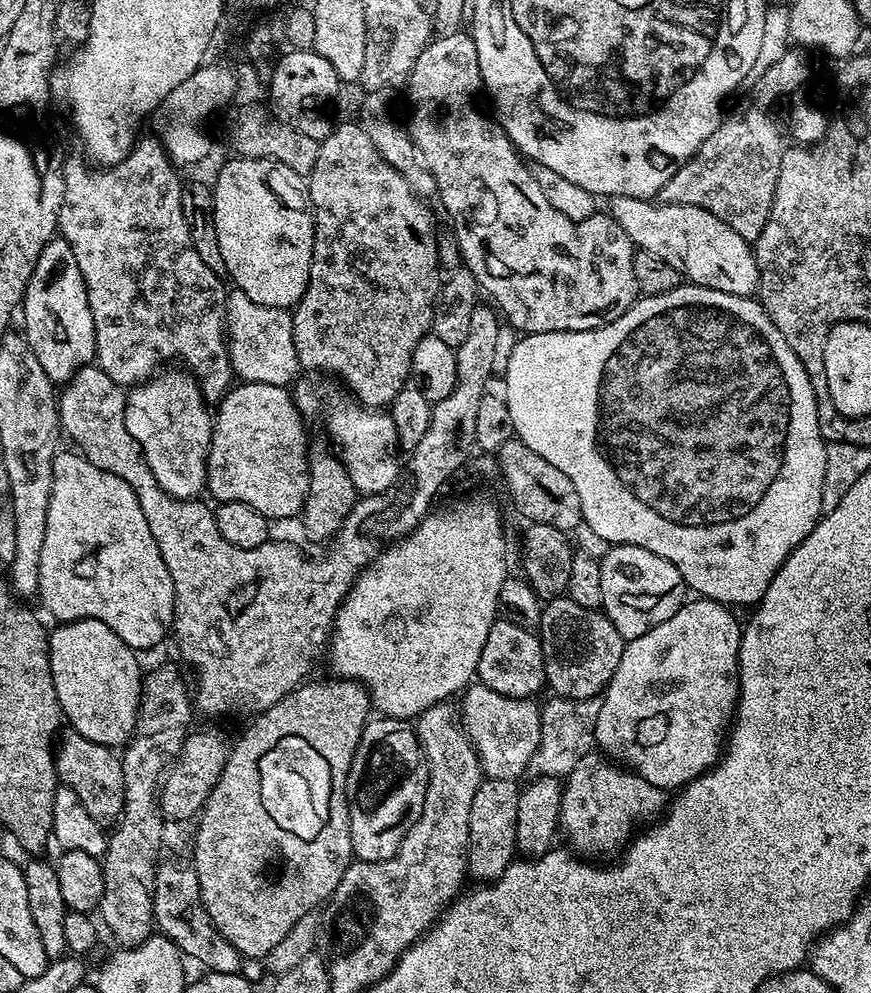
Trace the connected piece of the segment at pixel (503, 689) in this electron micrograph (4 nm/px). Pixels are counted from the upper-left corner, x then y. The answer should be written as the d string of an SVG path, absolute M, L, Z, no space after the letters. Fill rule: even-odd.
M498 618L490 626L490 634L486 634L486 646L482 646L476 676L479 683L490 686L490 690L498 690L498 694L506 694L508 698L526 700L535 697L535 692L545 691L544 655L539 635L533 629Z

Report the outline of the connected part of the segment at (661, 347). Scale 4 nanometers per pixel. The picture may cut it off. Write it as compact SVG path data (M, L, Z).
M681 282L666 294L640 296L636 303L630 306L630 310L626 310L626 314L622 314L622 318L618 318L601 328L582 330L581 332L530 332L521 335L516 341L512 355L510 355L508 370L502 381L504 381L502 394L508 399L510 406L513 433L522 442L526 442L532 450L542 454L542 458L546 458L546 462L550 462L550 466L558 466L558 470L562 470L562 474L566 474L566 478L570 478L570 482L574 482L574 490L578 490L578 498L584 515L583 523L586 528L588 524L589 530L598 539L608 540L609 545L633 544L634 546L642 546L646 550L666 558L680 571L685 585L691 591L693 588L696 591L693 593L699 594L701 597L716 600L725 606L737 606L736 604L755 606L759 604L760 599L766 594L774 574L786 562L788 555L812 533L814 526L822 518L822 478L826 474L826 450L824 449L826 441L818 426L818 410L814 402L814 390L810 386L810 378L806 374L802 362L798 362L794 350L790 350L786 338L782 338L778 326L774 326L771 318L764 313L759 299L735 296L734 294L726 294L722 290L703 288L700 284Z

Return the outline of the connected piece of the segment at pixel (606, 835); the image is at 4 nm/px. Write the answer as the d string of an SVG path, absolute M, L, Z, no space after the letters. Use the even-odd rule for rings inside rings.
M600 754L582 757L574 770L568 773L562 787L560 832L568 835L567 847L584 858L608 856L616 851L619 853L631 841L634 835L632 827L639 820L652 815L655 817L666 808L665 789L646 782L646 778L637 772L617 766Z

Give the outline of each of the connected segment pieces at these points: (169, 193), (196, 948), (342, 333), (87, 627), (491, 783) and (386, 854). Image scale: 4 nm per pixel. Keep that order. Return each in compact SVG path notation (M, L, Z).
M143 140L119 164L93 166L83 155L69 160L67 157L62 164L64 201L58 232L70 250L74 250L74 262L82 270L86 311L94 314L94 360L116 384L135 386L153 375L163 360L177 356L184 360L180 361L183 367L195 376L205 401L219 402L234 384L224 318L226 287L218 273L202 262L191 240L191 230L183 216L182 176L176 173L177 165L169 160L159 140Z
M168 860L165 864L155 865L154 875L150 881L155 927L166 938L170 938L170 942L177 944L181 953L189 961L190 959L197 960L204 970L222 974L239 973L242 957L213 926L211 918L208 917L200 902L200 887L195 867L185 864L179 864L176 860Z
M352 122L352 124L340 124L331 129L328 135L323 140L319 141L320 149L317 154L317 161L314 162L312 172L306 176L306 195L308 203L312 209L312 215L316 222L316 233L314 234L314 250L312 251L312 261L310 262L310 278L306 290L302 294L302 298L291 309L292 314L292 333L294 334L294 350L300 356L300 367L304 370L315 370L321 374L331 374L333 377L339 378L342 381L343 387L347 389L351 395L355 396L357 400L366 408L374 408L377 410L384 410L391 405L394 397L398 394L398 390L402 390L409 383L410 373L412 370L412 355L414 354L414 346L423 336L429 335L432 331L432 307L436 305L436 299L440 293L440 286L442 283L442 271L440 272L440 248L436 245L436 224L432 221L432 212L428 209L429 201L425 197L417 194L410 186L410 182L406 178L402 178L402 174L394 166L390 164L382 156L378 154L378 146L374 146L374 142L370 142L370 137L366 135L366 130L362 130L359 123Z
M69 620L60 622L55 625L48 633L48 661L50 662L50 670L54 678L54 690L58 694L58 702L60 710L65 721L70 723L71 731L82 734L86 738L90 738L90 742L98 742L109 746L123 746L128 743L131 735L136 730L136 712L140 709L140 681L142 679L142 667L136 661L137 653L126 646L126 642L122 642L122 638L118 638L118 634L114 634L114 630L110 630L110 626L103 624L101 620Z
M506 778L481 779L478 790L474 794L474 802L470 802L470 826L468 827L468 870L467 875L476 882L491 882L499 878L510 865L516 851L516 823L518 822L518 798L521 785Z
M372 718L364 725L360 741L356 743L354 758L350 762L348 781L344 787L344 793L348 799L348 825L350 826L350 838L352 839L352 855L357 860L366 862L378 862L388 860L398 850L402 838L407 834L409 826L422 814L422 802L426 798L426 786L428 785L428 764L424 760L424 752L420 749L420 737L416 735L411 727L405 726L401 721L391 718Z

